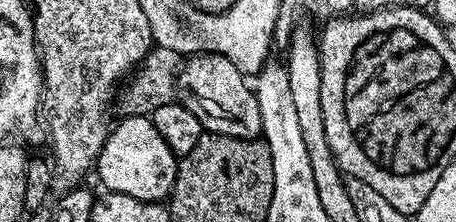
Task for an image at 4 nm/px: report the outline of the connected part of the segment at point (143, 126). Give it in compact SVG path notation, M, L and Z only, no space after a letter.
M127 115L113 124L98 154L96 175L98 171L107 192L127 194L140 201L157 203L170 198L170 190L174 188L178 172L178 160L179 156L175 155L168 141L160 137L148 115Z

